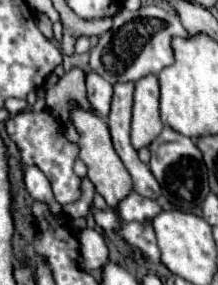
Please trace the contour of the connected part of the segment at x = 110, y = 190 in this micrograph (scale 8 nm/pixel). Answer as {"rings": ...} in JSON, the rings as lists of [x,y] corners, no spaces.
{"rings":[[[74,109],[72,111],[72,121],[80,133],[80,159],[86,163],[88,167],[88,179],[94,183],[96,191],[104,197],[104,201],[108,203],[108,209],[112,209],[116,215],[118,215],[118,203],[128,197],[134,189],[132,189],[132,177],[130,173],[126,171],[124,163],[120,161],[120,157],[116,155],[114,147],[112,147],[112,141],[110,141],[110,131],[108,131],[108,125],[94,113],[88,113],[88,111],[82,111],[82,109]]]}

